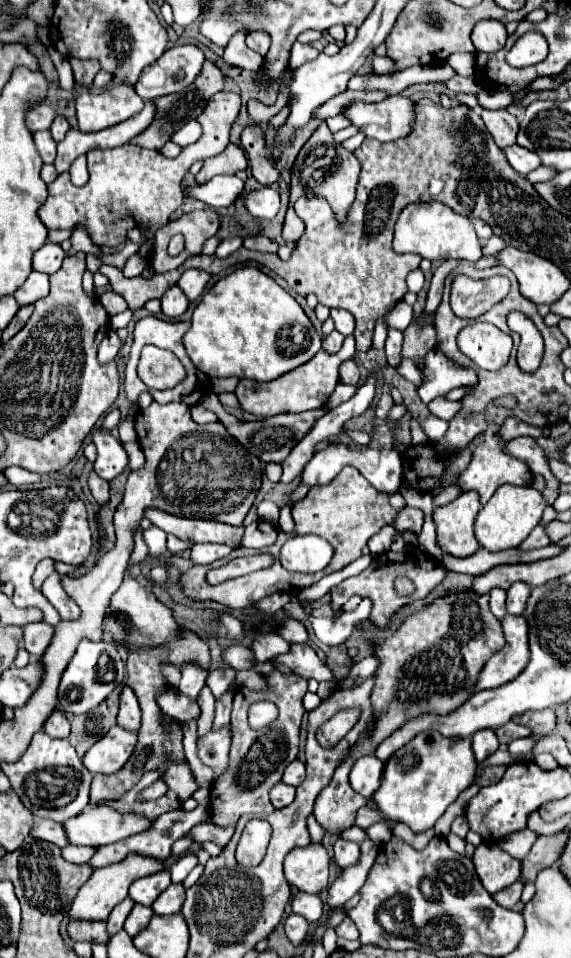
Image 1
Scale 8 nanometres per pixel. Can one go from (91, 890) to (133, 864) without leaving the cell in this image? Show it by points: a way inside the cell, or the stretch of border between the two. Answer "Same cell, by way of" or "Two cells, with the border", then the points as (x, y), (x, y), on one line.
Same cell, by way of (112, 874)

